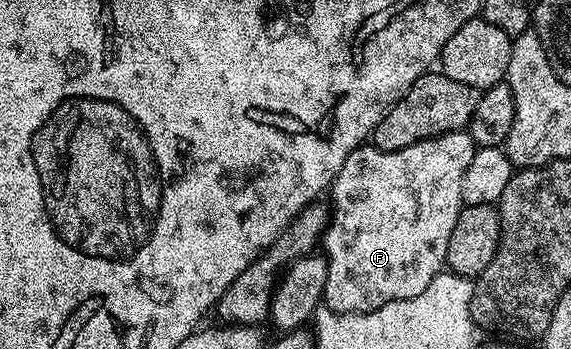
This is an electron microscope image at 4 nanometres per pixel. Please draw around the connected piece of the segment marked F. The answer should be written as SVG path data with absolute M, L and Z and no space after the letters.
M468 132L444 133L438 137L432 137L426 141L415 143L411 147L403 147L399 151L383 151L372 143L359 145L351 155L347 155L347 163L339 171L339 175L333 181L331 194L331 220L323 238L323 256L327 263L327 287L323 298L324 308L336 313L370 313L379 307L383 307L392 301L411 299L420 295L429 284L446 268L445 256L447 255L447 243L451 243L451 231L455 231L455 219L459 219L463 202L461 200L461 184L467 167L471 167L471 159L475 152L473 141Z

